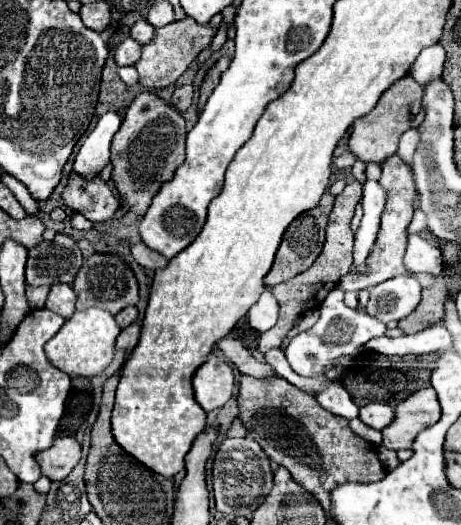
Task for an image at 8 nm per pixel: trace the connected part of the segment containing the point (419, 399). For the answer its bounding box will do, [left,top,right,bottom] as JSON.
[383,389,441,451]

